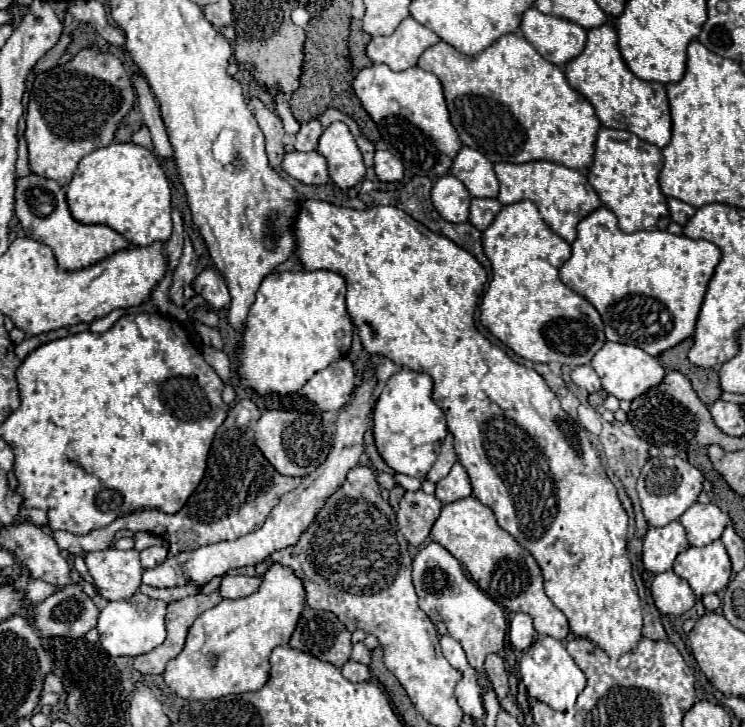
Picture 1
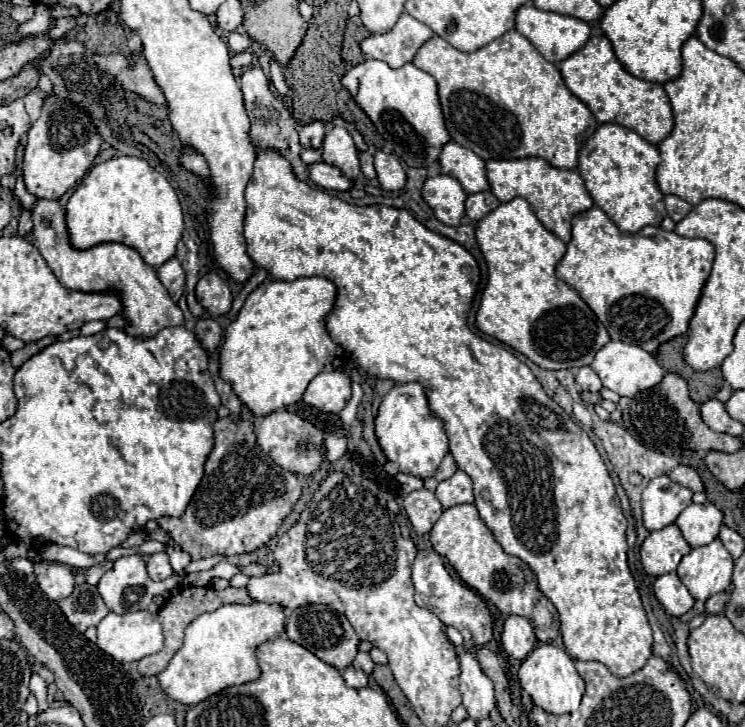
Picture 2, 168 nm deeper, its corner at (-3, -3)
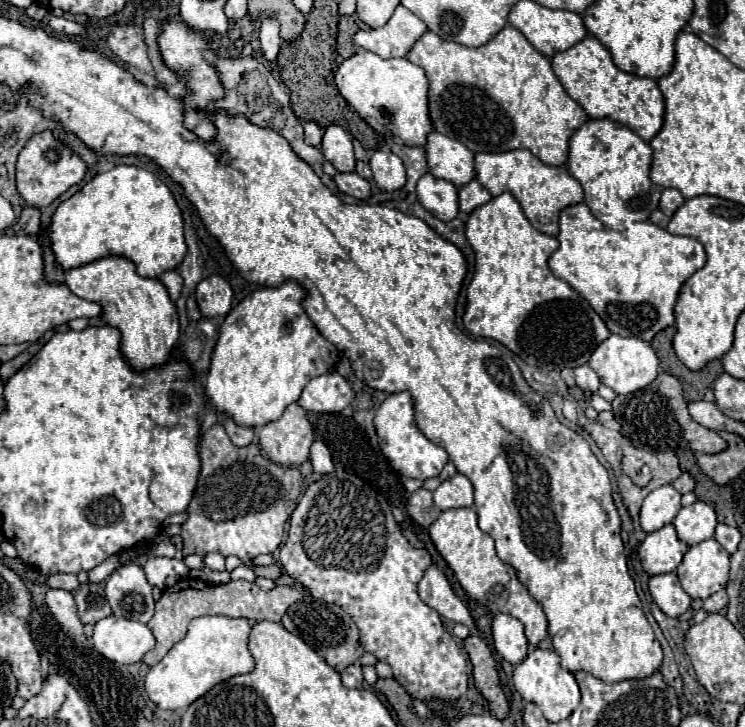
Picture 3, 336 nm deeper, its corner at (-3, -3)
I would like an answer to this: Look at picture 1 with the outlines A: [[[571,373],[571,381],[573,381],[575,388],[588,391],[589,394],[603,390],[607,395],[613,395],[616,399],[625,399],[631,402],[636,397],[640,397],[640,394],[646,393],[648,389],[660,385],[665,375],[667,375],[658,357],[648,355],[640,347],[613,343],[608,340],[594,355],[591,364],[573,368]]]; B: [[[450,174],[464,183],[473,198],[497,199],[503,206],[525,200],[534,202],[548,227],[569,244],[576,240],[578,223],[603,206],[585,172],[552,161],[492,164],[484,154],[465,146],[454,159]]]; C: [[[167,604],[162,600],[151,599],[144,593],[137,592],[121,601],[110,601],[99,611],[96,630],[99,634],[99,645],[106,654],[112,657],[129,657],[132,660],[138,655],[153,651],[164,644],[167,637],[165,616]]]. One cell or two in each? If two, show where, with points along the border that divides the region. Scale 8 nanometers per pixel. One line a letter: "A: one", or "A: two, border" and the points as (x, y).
A: two, border (591, 364), (590, 366), (597, 374), (603, 389)
B: two, border (494, 164), (493, 170), (498, 181), (497, 198)
C: one

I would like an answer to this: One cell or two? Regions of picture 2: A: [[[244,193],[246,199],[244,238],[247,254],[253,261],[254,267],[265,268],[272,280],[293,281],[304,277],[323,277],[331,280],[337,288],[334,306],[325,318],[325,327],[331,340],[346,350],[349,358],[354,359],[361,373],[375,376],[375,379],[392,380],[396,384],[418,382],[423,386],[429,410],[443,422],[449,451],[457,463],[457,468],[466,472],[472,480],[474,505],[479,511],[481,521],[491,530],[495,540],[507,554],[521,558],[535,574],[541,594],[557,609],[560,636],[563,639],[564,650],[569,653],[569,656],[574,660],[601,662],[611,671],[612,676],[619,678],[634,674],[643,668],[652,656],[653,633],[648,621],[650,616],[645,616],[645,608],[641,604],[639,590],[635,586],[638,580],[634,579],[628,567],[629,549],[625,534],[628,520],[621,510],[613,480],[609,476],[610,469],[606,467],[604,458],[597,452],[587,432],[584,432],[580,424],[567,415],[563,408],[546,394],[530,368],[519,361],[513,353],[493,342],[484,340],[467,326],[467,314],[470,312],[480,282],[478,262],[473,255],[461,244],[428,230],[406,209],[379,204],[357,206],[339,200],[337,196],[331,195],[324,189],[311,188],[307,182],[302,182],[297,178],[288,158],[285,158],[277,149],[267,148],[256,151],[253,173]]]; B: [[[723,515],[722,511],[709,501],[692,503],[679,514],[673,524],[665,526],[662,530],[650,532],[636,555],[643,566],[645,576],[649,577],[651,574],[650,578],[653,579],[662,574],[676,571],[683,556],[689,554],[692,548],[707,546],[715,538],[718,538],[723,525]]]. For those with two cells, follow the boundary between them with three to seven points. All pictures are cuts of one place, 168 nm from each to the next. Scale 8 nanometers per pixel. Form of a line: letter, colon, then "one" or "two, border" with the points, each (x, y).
A: one
B: two, border (674, 522), (680, 534), (691, 548)

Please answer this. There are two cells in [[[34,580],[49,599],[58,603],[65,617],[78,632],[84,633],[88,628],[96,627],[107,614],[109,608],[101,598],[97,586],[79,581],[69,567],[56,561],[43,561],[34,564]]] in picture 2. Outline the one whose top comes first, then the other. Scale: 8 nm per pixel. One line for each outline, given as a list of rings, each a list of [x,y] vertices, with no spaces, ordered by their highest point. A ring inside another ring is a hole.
[[[43,561],[34,564],[34,580],[49,599],[58,603],[72,596],[78,576],[69,567],[56,561]]]
[[[83,581],[77,582],[72,596],[59,601],[58,605],[68,622],[81,633],[96,627],[110,611],[97,586],[90,586]]]

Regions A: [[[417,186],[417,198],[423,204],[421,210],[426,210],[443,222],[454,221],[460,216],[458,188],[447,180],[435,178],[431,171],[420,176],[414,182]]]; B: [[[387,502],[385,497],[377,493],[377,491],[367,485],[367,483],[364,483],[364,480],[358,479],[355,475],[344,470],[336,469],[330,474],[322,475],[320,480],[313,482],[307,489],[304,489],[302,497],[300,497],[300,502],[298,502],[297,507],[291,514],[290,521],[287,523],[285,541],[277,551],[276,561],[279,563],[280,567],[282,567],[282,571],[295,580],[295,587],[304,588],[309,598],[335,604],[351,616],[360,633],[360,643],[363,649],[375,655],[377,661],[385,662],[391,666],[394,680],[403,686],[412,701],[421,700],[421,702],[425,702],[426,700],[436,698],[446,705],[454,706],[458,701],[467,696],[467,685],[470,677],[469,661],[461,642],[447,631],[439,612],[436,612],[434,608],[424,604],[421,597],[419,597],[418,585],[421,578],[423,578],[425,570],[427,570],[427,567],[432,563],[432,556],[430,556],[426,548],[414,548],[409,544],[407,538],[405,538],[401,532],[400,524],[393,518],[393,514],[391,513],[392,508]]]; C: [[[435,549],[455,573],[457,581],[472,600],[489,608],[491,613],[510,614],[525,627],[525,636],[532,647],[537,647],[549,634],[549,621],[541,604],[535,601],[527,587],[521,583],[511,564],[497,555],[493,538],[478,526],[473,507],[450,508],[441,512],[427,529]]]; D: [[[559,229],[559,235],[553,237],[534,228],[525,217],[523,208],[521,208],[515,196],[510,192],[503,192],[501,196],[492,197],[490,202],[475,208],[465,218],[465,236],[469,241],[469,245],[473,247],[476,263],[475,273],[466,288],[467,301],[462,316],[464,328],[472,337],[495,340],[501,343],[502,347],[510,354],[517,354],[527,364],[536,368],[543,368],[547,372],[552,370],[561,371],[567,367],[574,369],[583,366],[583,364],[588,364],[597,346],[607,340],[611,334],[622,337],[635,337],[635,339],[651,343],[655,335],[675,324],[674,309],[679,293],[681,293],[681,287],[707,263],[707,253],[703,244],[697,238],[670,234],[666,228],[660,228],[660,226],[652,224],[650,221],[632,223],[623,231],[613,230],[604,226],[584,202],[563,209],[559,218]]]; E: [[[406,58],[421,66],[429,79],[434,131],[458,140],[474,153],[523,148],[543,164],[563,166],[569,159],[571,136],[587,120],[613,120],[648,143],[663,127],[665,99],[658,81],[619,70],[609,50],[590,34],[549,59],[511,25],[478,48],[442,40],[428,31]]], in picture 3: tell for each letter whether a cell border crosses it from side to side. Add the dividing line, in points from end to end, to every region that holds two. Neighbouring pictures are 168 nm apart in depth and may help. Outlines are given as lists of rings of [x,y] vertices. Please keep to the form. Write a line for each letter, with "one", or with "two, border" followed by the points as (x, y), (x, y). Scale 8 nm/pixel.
A: one
B: one
C: one
D: two, border (556, 237), (558, 246), (548, 257), (548, 268), (590, 305), (612, 333)
E: two, border (550, 59), (552, 71), (564, 91), (590, 118)

